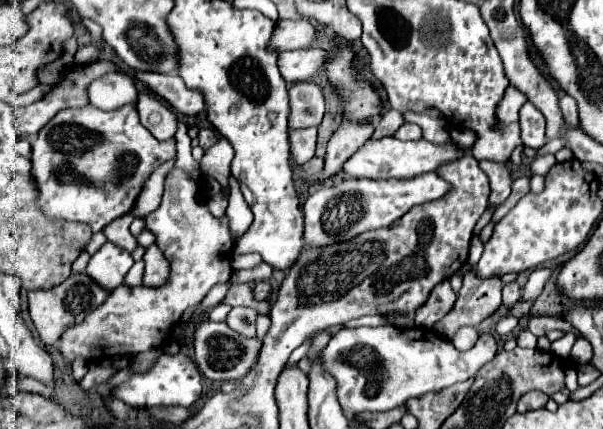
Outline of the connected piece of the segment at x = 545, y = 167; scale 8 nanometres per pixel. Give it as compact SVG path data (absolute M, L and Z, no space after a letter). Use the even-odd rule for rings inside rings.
M547 154L542 157L537 157L531 163L531 170L533 174L545 175L551 169L551 166L555 164L556 158L552 154Z

